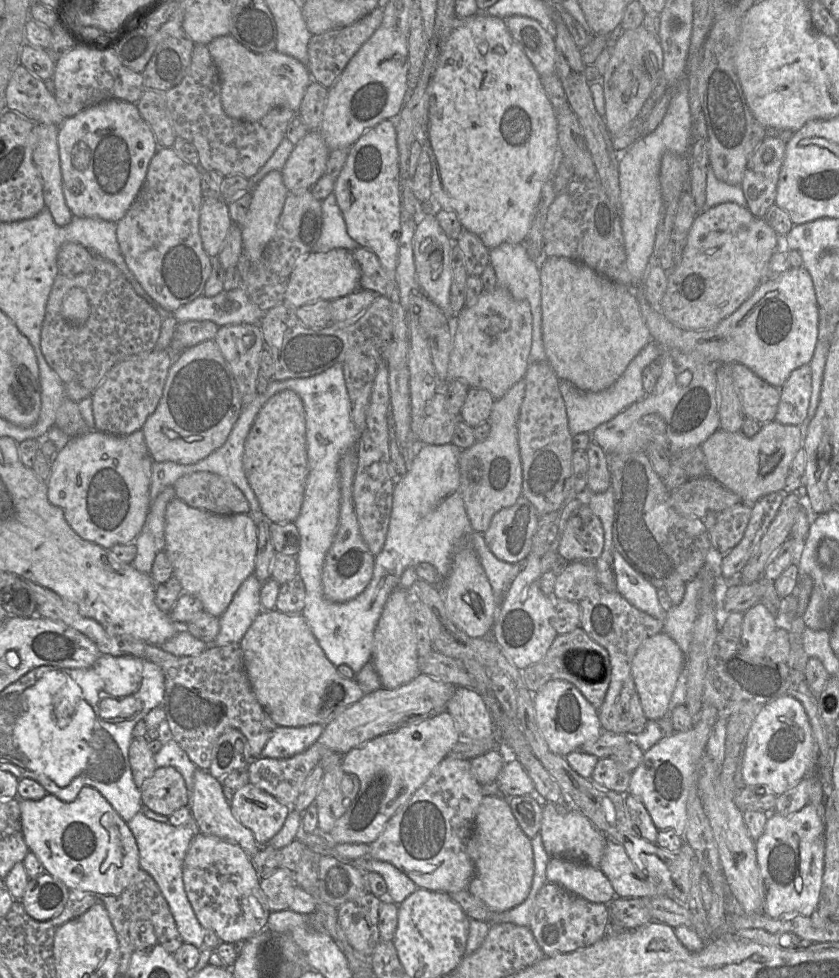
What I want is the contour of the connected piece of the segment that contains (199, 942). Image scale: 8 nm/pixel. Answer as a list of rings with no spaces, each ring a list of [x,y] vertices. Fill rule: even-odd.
[[[141,811],[127,822],[139,851],[140,868],[147,872],[157,883],[173,915],[177,930],[184,943],[192,944],[200,951],[204,945],[205,929],[198,921],[188,900],[183,882],[183,862],[193,837],[198,833],[193,817],[191,822],[173,826],[168,823],[149,819]]]

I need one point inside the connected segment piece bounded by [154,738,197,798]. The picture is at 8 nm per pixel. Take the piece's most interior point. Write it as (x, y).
(171, 754)

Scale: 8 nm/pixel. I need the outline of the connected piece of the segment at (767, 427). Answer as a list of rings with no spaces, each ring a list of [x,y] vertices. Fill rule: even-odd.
[[[773,420],[762,424],[759,432],[753,437],[745,436],[742,431],[728,432],[719,428],[704,441],[701,448],[706,457],[709,475],[737,494],[743,503],[752,505],[767,494],[782,492],[790,473],[790,465],[796,453],[803,447],[804,433],[798,425],[782,424]]]

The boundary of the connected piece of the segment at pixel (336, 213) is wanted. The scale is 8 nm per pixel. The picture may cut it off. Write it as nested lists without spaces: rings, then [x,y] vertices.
[[[331,193],[322,202],[321,234],[312,252],[324,253],[332,249],[346,249],[352,252],[358,247],[359,244],[348,235],[335,194]]]

